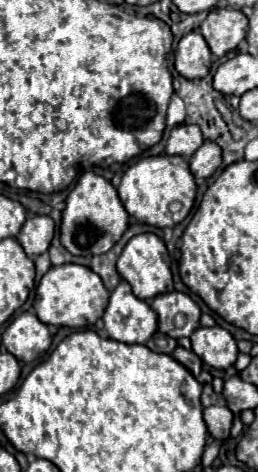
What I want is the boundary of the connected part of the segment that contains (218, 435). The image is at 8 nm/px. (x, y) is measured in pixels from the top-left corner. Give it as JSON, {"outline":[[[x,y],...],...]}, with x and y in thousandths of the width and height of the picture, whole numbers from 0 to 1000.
{"outline":[[[822,858],[791,867],[791,892],[806,900],[806,913],[829,930],[868,930],[899,905],[907,875],[876,858]]]}

